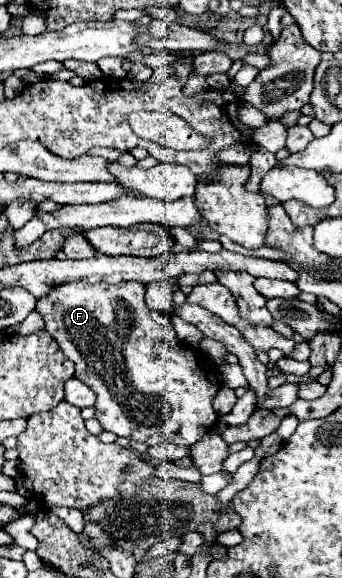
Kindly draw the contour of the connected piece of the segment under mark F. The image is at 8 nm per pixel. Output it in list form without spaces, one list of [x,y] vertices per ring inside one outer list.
[[[140,282],[60,284],[36,300],[36,312],[42,314],[48,334],[56,338],[68,360],[76,364],[74,376],[96,392],[96,420],[104,430],[146,442],[148,446],[164,442],[194,446],[218,422],[218,416],[212,410],[212,398],[220,390],[218,368],[212,366],[212,360],[204,352],[178,340],[166,314],[146,310],[144,286]]]

